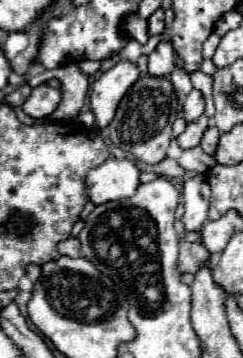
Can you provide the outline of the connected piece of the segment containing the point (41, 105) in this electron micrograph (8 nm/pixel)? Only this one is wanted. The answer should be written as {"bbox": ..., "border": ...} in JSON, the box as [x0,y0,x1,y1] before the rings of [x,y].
{"bbox":[21,85,61,119],"border":[[[39,85],[31,91],[29,99],[21,105],[21,109],[31,117],[31,119],[43,119],[49,117],[61,103],[61,91],[47,87],[47,85]]]}

